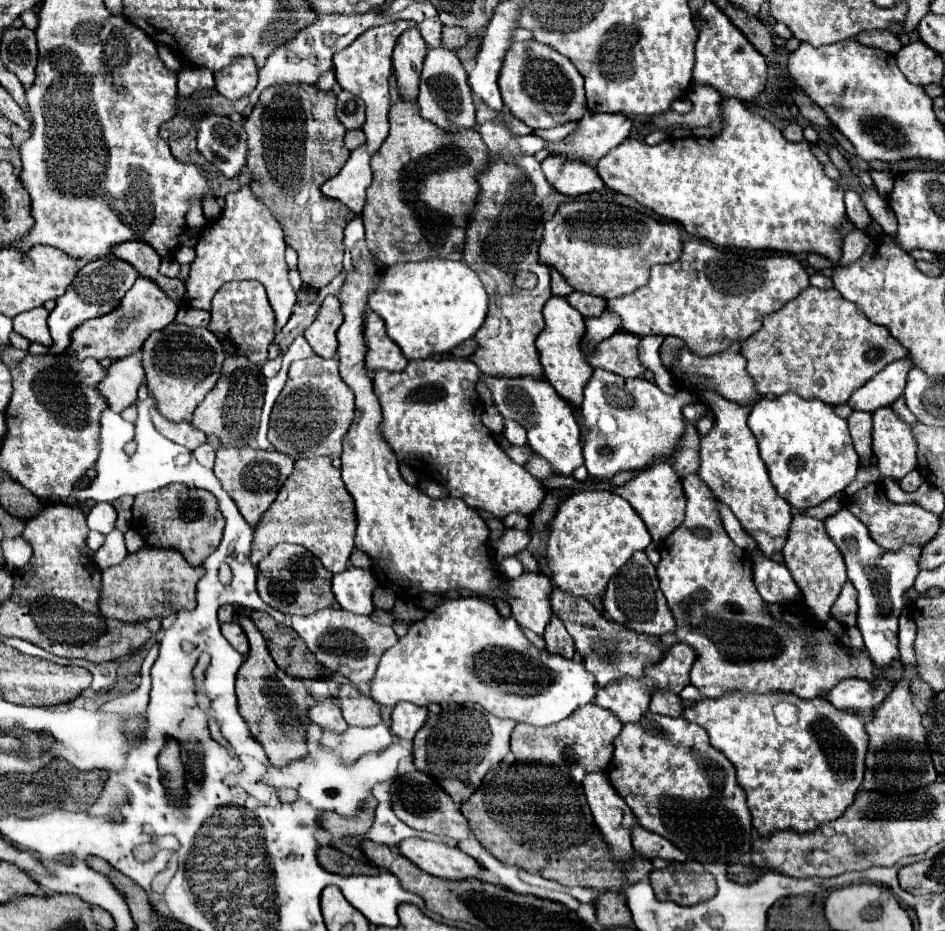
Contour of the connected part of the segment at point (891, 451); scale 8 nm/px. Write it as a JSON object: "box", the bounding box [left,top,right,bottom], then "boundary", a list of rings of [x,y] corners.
{"box":[850,406,918,492],"boundary":[[[890,406],[876,410],[874,414],[874,426],[872,426],[872,450],[876,456],[876,468],[878,470],[862,470],[858,472],[854,484],[850,484],[850,490],[856,492],[868,482],[876,482],[882,478],[904,478],[908,472],[918,468],[918,442],[912,434],[912,426],[906,424]]]}

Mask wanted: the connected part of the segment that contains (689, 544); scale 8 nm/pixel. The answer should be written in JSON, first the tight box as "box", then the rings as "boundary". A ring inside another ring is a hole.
{"box":[656,474,904,698],"boundary":[[[690,474],[690,476],[682,478],[682,486],[684,486],[684,494],[686,494],[686,516],[684,516],[682,524],[660,544],[660,558],[662,558],[662,560],[660,560],[660,564],[656,566],[656,574],[658,574],[658,580],[660,580],[660,590],[664,592],[666,600],[668,600],[668,608],[670,608],[674,620],[676,620],[674,634],[676,634],[678,642],[690,646],[690,648],[696,652],[696,662],[694,662],[694,666],[692,666],[692,670],[690,670],[690,684],[696,686],[696,688],[702,692],[702,696],[718,698],[718,696],[728,694],[728,692],[732,692],[732,690],[740,690],[740,692],[744,692],[744,694],[748,694],[748,692],[754,692],[754,694],[792,692],[792,694],[796,694],[796,696],[800,696],[800,698],[816,698],[816,696],[820,696],[820,694],[830,692],[840,680],[846,680],[846,678],[860,678],[860,680],[866,680],[866,682],[874,682],[874,680],[878,680],[878,676],[884,676],[884,678],[890,680],[892,684],[898,684],[898,682],[904,678],[904,676],[902,676],[902,674],[904,674],[904,664],[902,664],[900,660],[894,660],[894,664],[890,664],[890,666],[878,670],[866,650],[850,650],[850,652],[848,652],[848,648],[842,646],[842,644],[838,642],[838,638],[828,630],[828,626],[826,626],[824,622],[820,622],[820,620],[808,620],[808,622],[804,622],[802,626],[792,628],[788,622],[782,622],[782,620],[774,618],[774,616],[768,612],[766,602],[762,600],[762,596],[758,594],[758,590],[756,590],[756,586],[754,586],[752,562],[750,562],[748,554],[746,554],[744,550],[740,550],[738,546],[734,546],[732,540],[730,540],[730,536],[724,532],[722,520],[720,520],[718,510],[716,510],[716,498],[712,496],[710,488],[708,488],[696,474]]]}

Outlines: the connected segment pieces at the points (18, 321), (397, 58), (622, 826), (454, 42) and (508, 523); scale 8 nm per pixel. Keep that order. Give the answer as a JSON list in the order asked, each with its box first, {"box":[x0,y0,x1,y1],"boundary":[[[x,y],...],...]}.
[{"box":[14,308,52,348],"boundary":[[[34,308],[34,310],[18,314],[14,318],[14,332],[28,338],[30,342],[38,342],[38,344],[50,348],[52,340],[50,340],[50,332],[48,332],[48,324],[46,324],[48,314],[50,312],[46,308]]]},{"box":[392,28,426,100],"boundary":[[[408,28],[400,34],[394,46],[392,64],[396,70],[398,90],[406,100],[416,100],[418,80],[422,70],[422,60],[426,56],[426,42],[420,36],[418,28]]]},{"box":[582,772,636,864],"boundary":[[[596,772],[596,774],[586,774],[586,778],[582,780],[584,786],[584,794],[588,800],[588,806],[592,810],[594,822],[600,830],[600,834],[604,836],[606,844],[610,846],[610,854],[618,864],[626,864],[626,860],[630,860],[630,856],[634,856],[634,848],[630,844],[630,828],[636,824],[636,818],[632,814],[632,810],[626,806],[626,802],[620,800],[620,796],[612,790],[610,780],[606,780],[606,774]]]},{"box":[442,26,468,48],"boundary":[[[444,26],[442,28],[442,44],[446,46],[446,48],[458,48],[458,46],[464,46],[466,42],[468,42],[468,34],[466,34],[466,30],[464,28],[460,28],[460,26]]]},{"box":[502,514,530,530],"boundary":[[[508,514],[502,522],[504,522],[504,528],[516,528],[516,530],[526,530],[530,526],[524,514]]]}]

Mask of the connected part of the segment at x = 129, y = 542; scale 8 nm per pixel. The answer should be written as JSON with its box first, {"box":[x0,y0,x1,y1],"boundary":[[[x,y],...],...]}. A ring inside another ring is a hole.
{"box":[126,528,144,554],"boundary":[[[132,528],[126,532],[126,548],[128,548],[130,554],[132,554],[132,552],[138,552],[138,550],[144,548],[144,540],[142,540],[142,536],[140,536],[138,532],[134,532]]]}

